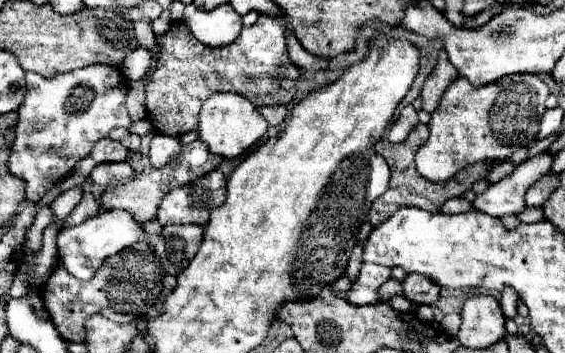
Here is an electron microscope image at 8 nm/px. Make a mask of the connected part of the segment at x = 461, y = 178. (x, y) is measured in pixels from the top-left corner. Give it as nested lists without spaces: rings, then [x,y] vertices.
[[[419,124],[413,134],[401,142],[401,144],[391,144],[389,140],[379,140],[375,144],[375,152],[381,154],[389,168],[391,168],[391,180],[389,180],[389,188],[385,194],[381,194],[371,210],[369,210],[369,220],[373,226],[379,226],[381,222],[385,222],[389,216],[395,214],[395,210],[403,208],[403,206],[415,206],[415,208],[421,208],[421,210],[427,210],[427,212],[439,212],[441,210],[441,204],[447,202],[449,198],[455,198],[455,196],[461,196],[465,190],[471,190],[471,186],[481,180],[481,178],[487,178],[487,170],[493,168],[491,162],[477,162],[477,164],[471,164],[471,166],[465,166],[461,172],[457,172],[453,178],[449,178],[447,182],[429,182],[425,180],[417,170],[415,170],[415,154],[417,150],[423,146],[423,142],[429,138],[429,130],[425,124]]]

